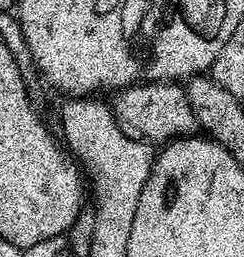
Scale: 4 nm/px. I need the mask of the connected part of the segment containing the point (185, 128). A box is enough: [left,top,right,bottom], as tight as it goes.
[114,80,196,146]

